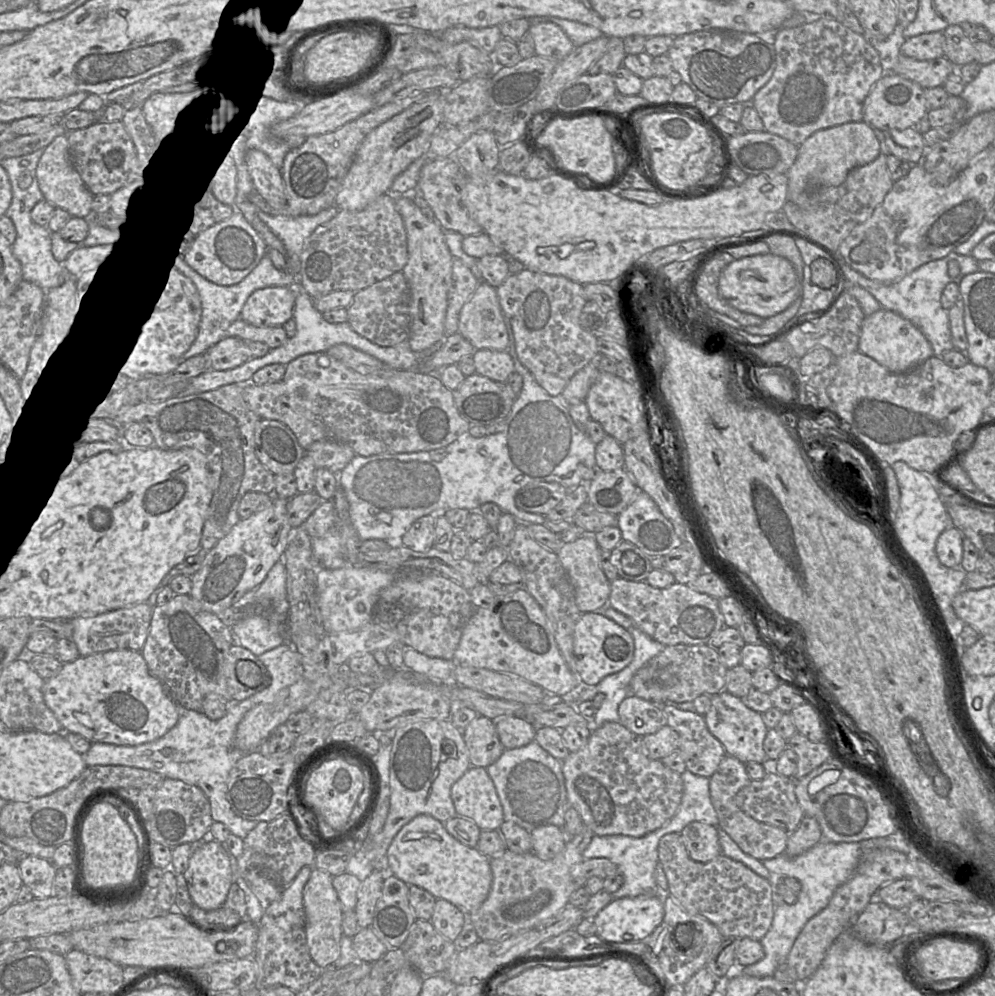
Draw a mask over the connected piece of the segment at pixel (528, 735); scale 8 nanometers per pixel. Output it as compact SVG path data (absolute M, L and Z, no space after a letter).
M505 716L493 721L505 749L519 748L535 740L537 727L523 718Z

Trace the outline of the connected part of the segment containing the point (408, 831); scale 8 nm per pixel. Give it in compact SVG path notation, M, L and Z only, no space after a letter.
M427 814L414 817L400 829L387 850L387 863L388 871L407 885L423 888L436 899L449 901L467 917L480 908L491 889L493 876L490 858L477 848L471 848L459 842L446 831L444 823Z

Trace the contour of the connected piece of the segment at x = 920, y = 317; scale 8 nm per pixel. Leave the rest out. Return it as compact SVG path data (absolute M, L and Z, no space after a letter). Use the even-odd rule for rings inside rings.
M954 251L947 256L927 262L902 279L893 283L882 283L871 280L849 267L839 252L830 253L844 274L844 281L848 285L858 285L869 292L887 310L893 311L914 324L930 342L933 354L940 357L945 352L954 349L949 325L948 310L941 305L941 295L949 283L960 284L962 278L979 271L978 261L971 255L959 255ZM955 260L959 263L960 273L956 277L948 275L948 263Z

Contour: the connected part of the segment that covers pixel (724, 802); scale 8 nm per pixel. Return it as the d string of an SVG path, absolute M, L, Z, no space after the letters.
M726 755L709 778L710 798L718 817L717 827L722 828L744 853L764 861L785 853L789 833L781 828L756 821L737 807L735 796L750 781L745 764L735 757Z

